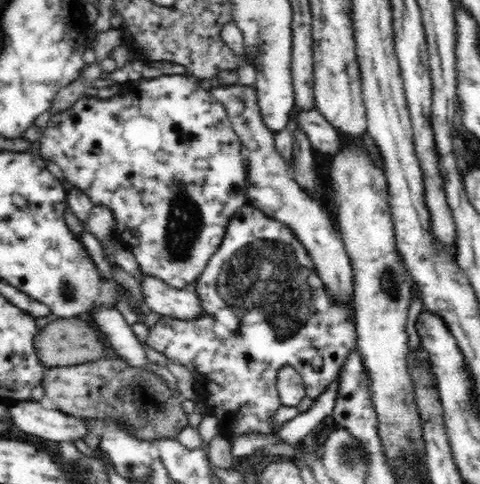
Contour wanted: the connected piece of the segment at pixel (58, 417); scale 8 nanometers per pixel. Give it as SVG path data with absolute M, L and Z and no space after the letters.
M14 401L8 407L13 426L26 434L52 442L73 443L77 438L84 440L87 433L84 419L57 409L44 409L38 401Z

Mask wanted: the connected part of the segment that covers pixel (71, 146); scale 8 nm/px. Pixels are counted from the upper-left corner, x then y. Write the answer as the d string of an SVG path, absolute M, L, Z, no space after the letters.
M186 74L161 75L159 77L141 79L128 82L120 94L109 99L82 95L71 107L53 112L47 126L42 128L38 153L46 160L60 166L67 180L90 197L94 206L106 206L115 216L116 229L120 232L123 244L130 247L142 274L154 276L166 282L171 288L182 289L194 286L200 278L210 257L220 248L228 228L230 218L239 217L239 211L248 204L245 196L247 177L244 161L241 155L241 142L228 118L227 109L217 100L211 91L202 89L199 83L192 82Z

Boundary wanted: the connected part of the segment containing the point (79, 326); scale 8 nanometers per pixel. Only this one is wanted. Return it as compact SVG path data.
M58 317L37 331L33 339L33 349L39 361L47 367L68 366L69 364L85 363L88 360L110 358L111 352L104 346L99 331L88 321L76 317Z

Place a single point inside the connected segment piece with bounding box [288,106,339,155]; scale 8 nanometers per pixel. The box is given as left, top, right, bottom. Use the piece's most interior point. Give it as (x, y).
(323, 137)

